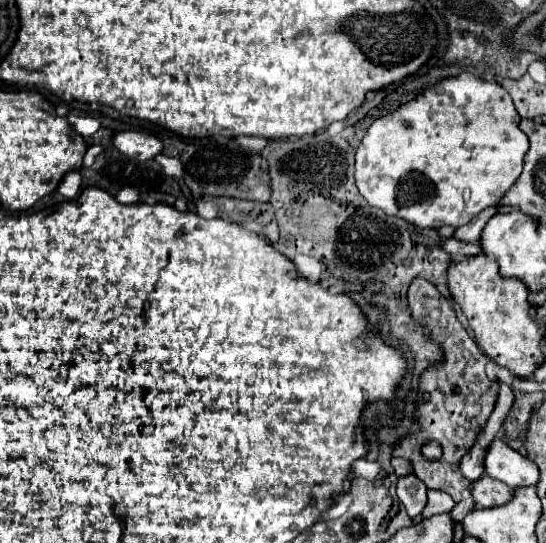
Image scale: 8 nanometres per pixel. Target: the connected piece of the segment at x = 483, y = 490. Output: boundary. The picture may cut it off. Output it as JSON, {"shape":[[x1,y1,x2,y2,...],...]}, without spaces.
{"shape":[[483,474,471,486,471,498,473,498,477,508,501,506,511,498,511,494,513,494,511,486,507,486,507,484,499,482,499,480,493,480,487,474]]}

